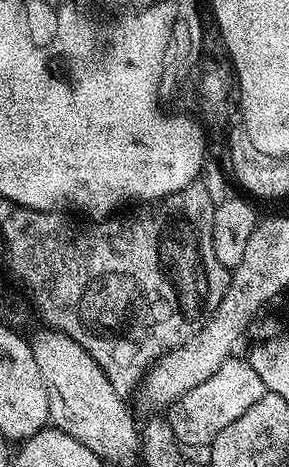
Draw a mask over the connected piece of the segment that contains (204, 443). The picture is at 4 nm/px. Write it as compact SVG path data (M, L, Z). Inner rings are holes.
M232 357L226 359L221 369L217 369L217 373L209 377L209 381L201 381L197 389L189 389L189 393L175 400L165 418L169 421L173 433L177 433L177 441L182 443L184 448L206 448L215 440L217 433L225 429L225 425L233 425L233 421L237 421L237 417L245 413L245 409L253 409L253 405L261 401L264 393L261 377L257 377L250 362L246 358Z

